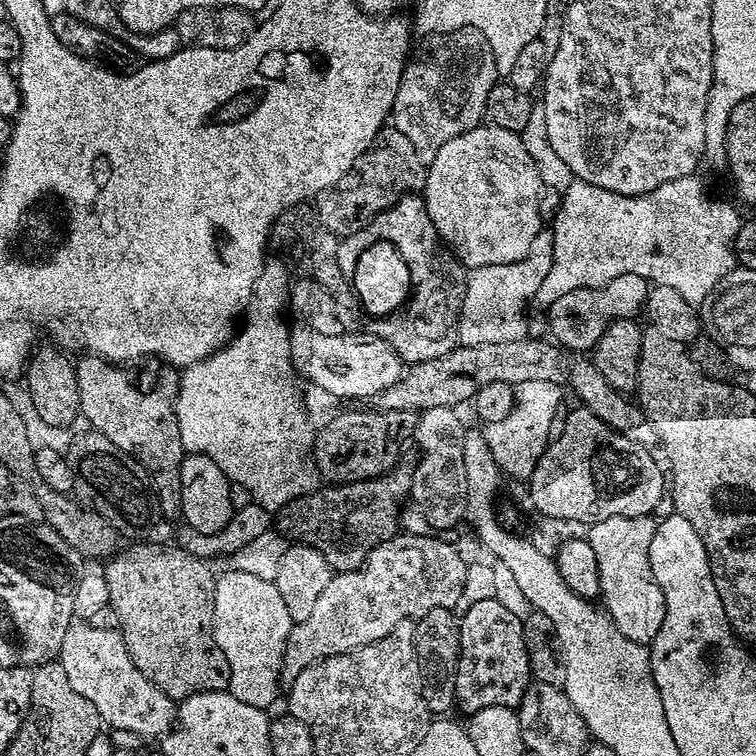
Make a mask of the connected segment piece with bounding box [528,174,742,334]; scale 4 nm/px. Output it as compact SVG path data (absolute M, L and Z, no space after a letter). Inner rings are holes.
M699 175L676 178L646 195L626 196L573 179L551 221L552 252L542 282L532 296L528 327L534 334L548 329L547 311L559 296L574 289L596 288L623 274L637 274L649 283L673 286L691 304L703 305L722 277L736 266L735 242L742 215L728 202L710 198Z

